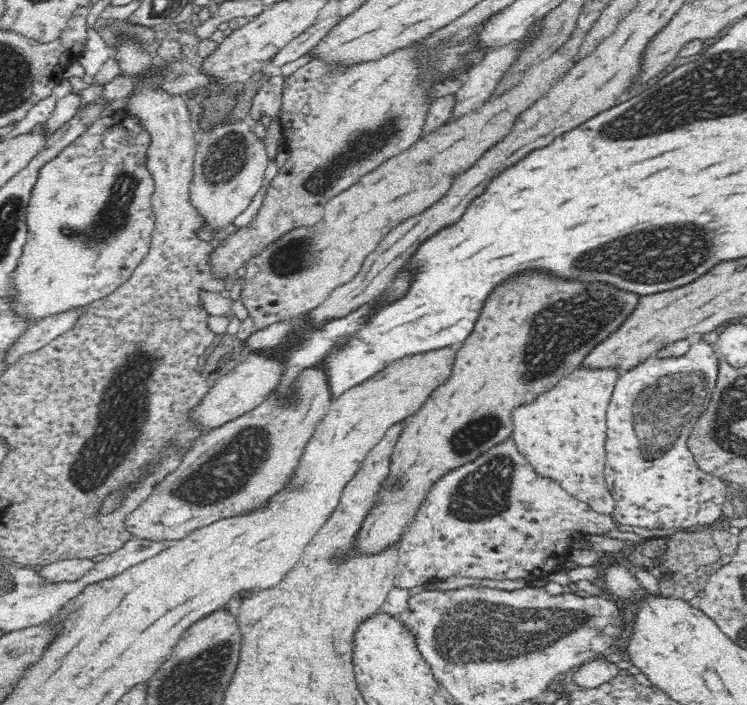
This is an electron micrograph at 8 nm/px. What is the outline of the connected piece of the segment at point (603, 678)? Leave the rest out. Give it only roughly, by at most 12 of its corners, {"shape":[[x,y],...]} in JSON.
{"shape":[[599,657],[575,668],[571,686],[598,688],[618,667]]}

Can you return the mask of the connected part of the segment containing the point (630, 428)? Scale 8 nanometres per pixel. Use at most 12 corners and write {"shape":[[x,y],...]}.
{"shape":[[719,360],[622,372],[608,406],[606,487],[620,526],[715,523],[726,483],[686,444]]}

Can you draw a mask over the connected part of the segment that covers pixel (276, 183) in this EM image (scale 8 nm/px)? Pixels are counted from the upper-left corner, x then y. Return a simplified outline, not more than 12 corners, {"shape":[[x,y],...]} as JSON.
{"shape":[[412,50],[285,80],[289,152],[209,252],[228,282],[418,140]]}

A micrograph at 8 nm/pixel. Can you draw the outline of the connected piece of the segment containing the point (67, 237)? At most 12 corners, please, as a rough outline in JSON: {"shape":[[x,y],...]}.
{"shape":[[122,110],[40,168],[10,308],[108,296],[149,251],[149,142]]}

